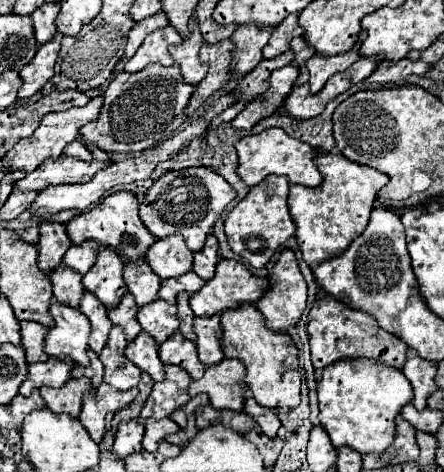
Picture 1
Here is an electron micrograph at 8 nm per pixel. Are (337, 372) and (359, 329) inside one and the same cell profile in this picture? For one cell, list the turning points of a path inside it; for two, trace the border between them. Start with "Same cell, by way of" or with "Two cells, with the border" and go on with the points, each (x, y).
Two cells, with the border (324, 370), (332, 365), (332, 363), (337, 363), (342, 359), (362, 357), (375, 359), (402, 370)

